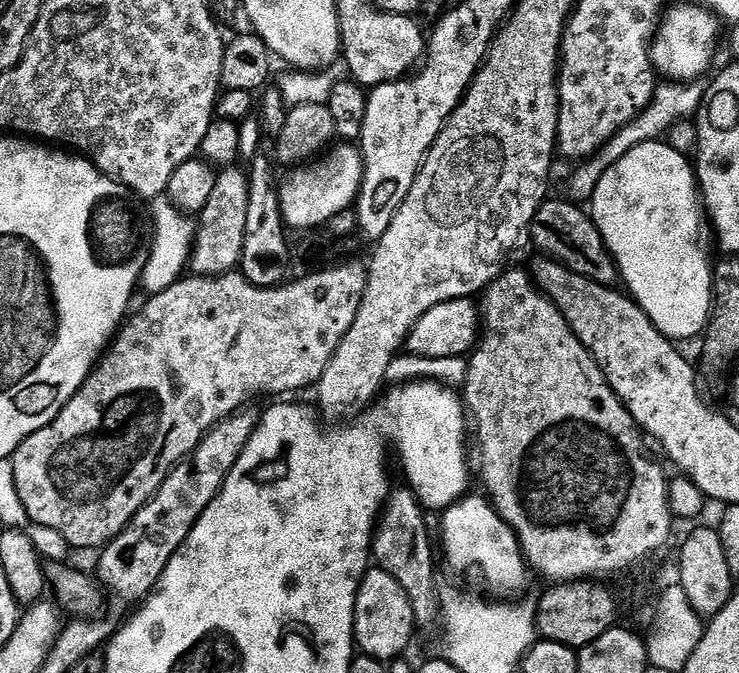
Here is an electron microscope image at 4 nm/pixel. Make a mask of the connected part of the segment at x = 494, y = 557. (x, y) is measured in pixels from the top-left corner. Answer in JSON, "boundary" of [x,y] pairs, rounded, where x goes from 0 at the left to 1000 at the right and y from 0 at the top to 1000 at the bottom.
{"boundary":[[[635,734],[617,744],[601,767],[601,826],[620,854],[640,856],[671,889],[698,889],[714,868],[716,840],[704,814],[698,789],[678,770],[654,736]]]}

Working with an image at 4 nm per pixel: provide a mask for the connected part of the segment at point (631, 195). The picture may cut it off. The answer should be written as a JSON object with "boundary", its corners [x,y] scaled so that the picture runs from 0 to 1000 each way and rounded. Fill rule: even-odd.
{"boundary":[[[890,207],[858,217],[817,251],[798,279],[798,322],[834,391],[838,415],[844,415],[848,438],[896,498],[920,508],[942,498],[943,504],[963,471],[966,357],[958,352],[955,303],[947,299],[935,241],[899,212]]]}

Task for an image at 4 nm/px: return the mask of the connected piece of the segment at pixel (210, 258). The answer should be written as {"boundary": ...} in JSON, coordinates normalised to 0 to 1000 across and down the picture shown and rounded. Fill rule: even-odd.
{"boundary":[[[321,253],[296,257],[290,288],[279,312],[268,322],[268,346],[260,371],[257,398],[267,412],[306,410],[318,406],[330,385],[333,360],[333,312],[337,263]]]}

